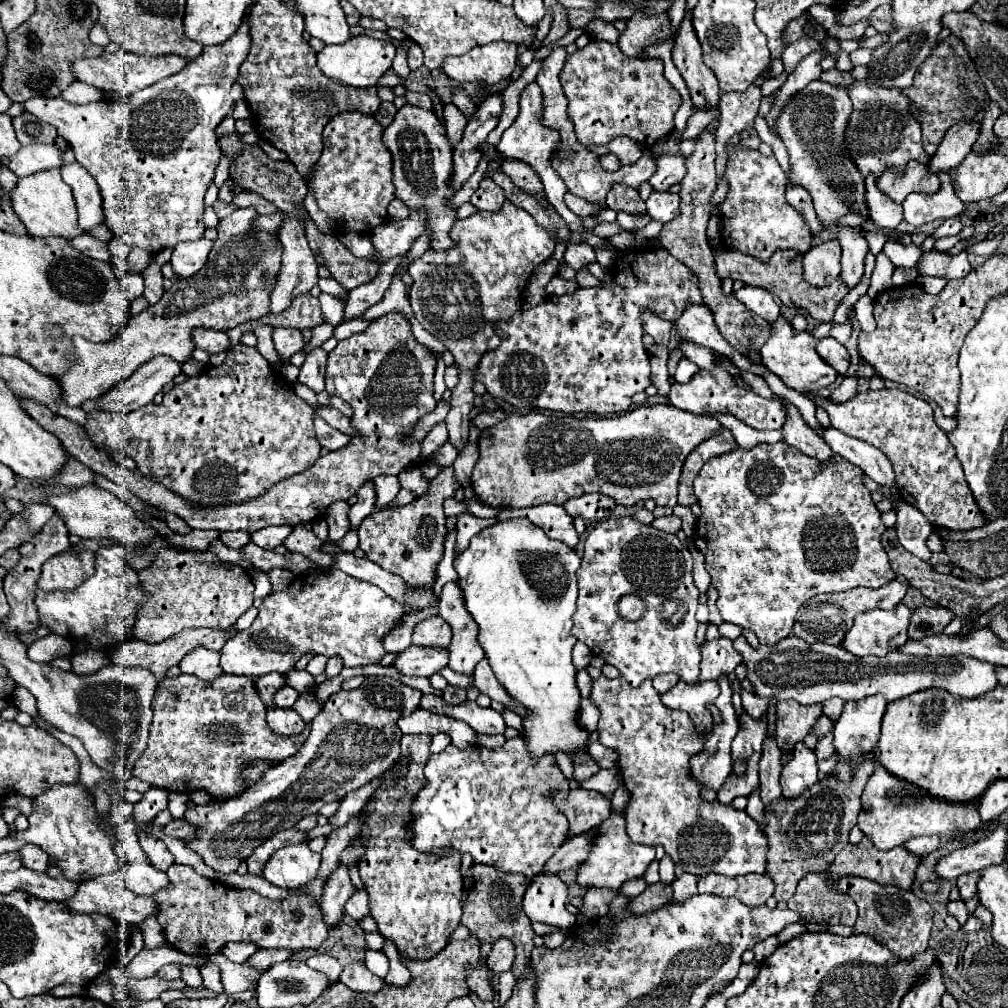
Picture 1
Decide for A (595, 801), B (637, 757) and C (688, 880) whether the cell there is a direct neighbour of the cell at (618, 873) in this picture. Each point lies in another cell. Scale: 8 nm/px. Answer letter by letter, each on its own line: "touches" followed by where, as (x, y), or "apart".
A: touches (604, 820)
B: touches (631, 839)
C: apart

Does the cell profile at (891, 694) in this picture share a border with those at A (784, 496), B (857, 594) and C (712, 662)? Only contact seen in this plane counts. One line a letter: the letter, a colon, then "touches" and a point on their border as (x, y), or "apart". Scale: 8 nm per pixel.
A: touches (776, 642)
B: touches (815, 642)
C: touches (738, 651)

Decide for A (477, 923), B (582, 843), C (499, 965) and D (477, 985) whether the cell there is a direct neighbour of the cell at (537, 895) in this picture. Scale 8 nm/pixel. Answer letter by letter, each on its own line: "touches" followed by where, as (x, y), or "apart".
A: touches (523, 907)
B: touches (549, 873)
C: apart
D: apart

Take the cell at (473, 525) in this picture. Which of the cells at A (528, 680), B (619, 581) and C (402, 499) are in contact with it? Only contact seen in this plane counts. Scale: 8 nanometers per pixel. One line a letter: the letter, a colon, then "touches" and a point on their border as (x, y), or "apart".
A: touches (476, 534)
B: apart
C: apart

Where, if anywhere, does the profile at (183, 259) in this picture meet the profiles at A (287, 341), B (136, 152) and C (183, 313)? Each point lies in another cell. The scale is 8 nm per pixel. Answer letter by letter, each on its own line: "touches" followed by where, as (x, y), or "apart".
A: apart
B: touches (187, 240)
C: touches (202, 266)

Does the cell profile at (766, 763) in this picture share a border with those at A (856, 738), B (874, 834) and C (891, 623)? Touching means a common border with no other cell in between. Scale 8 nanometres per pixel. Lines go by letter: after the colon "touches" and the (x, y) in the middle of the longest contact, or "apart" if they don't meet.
A: apart
B: apart
C: apart

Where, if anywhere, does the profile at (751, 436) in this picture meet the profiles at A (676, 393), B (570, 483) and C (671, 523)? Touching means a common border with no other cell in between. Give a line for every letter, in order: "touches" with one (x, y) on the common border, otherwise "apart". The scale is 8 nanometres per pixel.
A: touches (745, 422)
B: touches (717, 420)
C: apart

